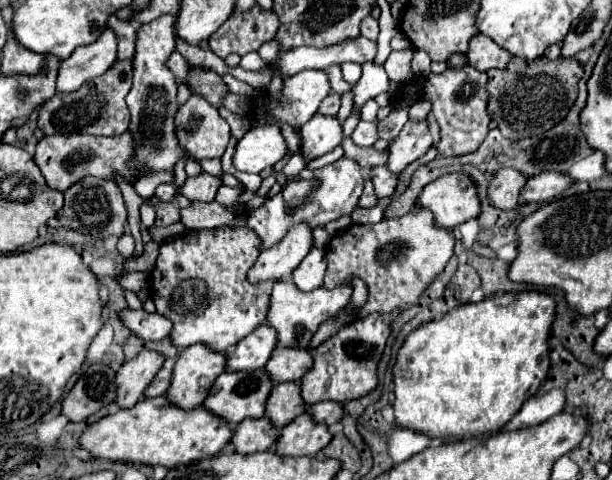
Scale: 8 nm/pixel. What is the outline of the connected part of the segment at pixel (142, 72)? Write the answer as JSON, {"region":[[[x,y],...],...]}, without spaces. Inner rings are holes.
{"region":[[[164,16],[138,30],[138,46],[134,54],[134,84],[126,96],[126,104],[130,110],[128,134],[132,136],[134,144],[128,168],[134,174],[140,174],[144,170],[174,172],[176,162],[196,160],[176,140],[174,116],[178,112],[178,102],[176,102],[178,82],[176,76],[166,66],[170,54],[174,52],[174,20],[176,18],[172,16]]]}

